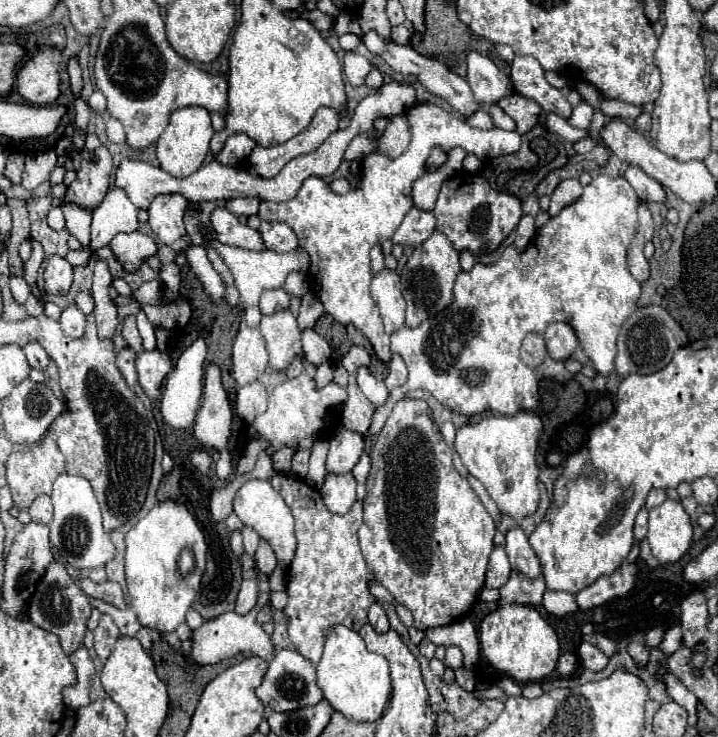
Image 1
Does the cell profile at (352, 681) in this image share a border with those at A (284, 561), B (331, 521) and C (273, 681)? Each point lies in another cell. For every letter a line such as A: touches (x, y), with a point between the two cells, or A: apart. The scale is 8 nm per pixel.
A: apart
B: touches (329, 632)
C: touches (317, 684)

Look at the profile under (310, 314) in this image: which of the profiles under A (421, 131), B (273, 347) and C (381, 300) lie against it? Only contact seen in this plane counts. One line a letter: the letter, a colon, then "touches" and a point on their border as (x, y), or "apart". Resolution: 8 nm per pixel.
A: touches (319, 300)
B: touches (297, 323)
C: apart

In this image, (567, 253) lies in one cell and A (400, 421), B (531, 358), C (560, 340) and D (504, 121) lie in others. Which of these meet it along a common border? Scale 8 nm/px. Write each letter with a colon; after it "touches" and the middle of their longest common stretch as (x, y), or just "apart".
A: touches (390, 413)
B: touches (520, 349)
C: touches (571, 327)
D: apart

